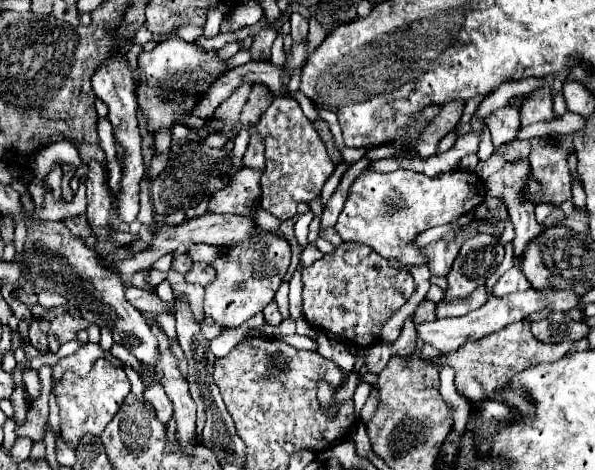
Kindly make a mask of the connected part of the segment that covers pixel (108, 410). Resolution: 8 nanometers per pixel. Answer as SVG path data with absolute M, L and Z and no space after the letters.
M99 358L93 364L87 378L81 380L77 374L73 374L69 370L69 372L65 372L65 376L59 384L53 384L53 390L57 396L59 408L61 408L61 436L71 448L75 448L79 444L79 438L85 432L99 436L105 430L105 426L111 422L113 414L117 414L125 396L131 392L131 384L129 384L123 368L113 366L107 358Z

